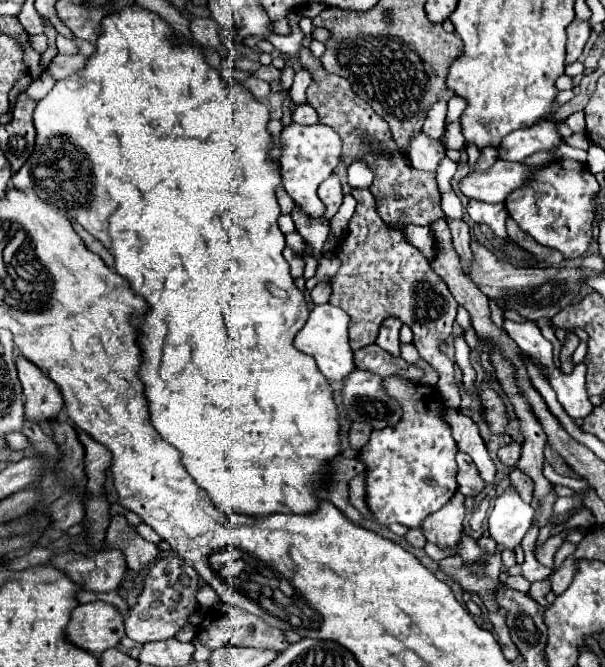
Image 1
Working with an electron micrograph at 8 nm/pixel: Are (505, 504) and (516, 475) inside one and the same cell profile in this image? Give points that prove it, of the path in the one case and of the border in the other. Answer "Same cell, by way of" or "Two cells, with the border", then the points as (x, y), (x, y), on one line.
Two cells, with the border (511, 485), (513, 488), (515, 488), (517, 492), (519, 492), (521, 498), (525, 502), (531, 504)

